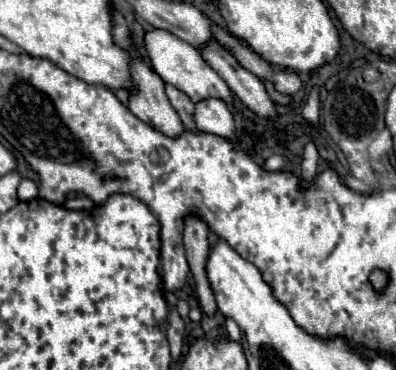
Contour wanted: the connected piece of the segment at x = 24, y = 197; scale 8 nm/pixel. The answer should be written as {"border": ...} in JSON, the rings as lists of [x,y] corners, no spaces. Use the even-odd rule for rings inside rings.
{"border":[[[28,178],[20,181],[17,189],[17,196],[20,201],[32,201],[32,199],[36,199],[38,195],[38,186],[34,181]],[[26,183],[28,183],[28,185],[26,185]]]}

